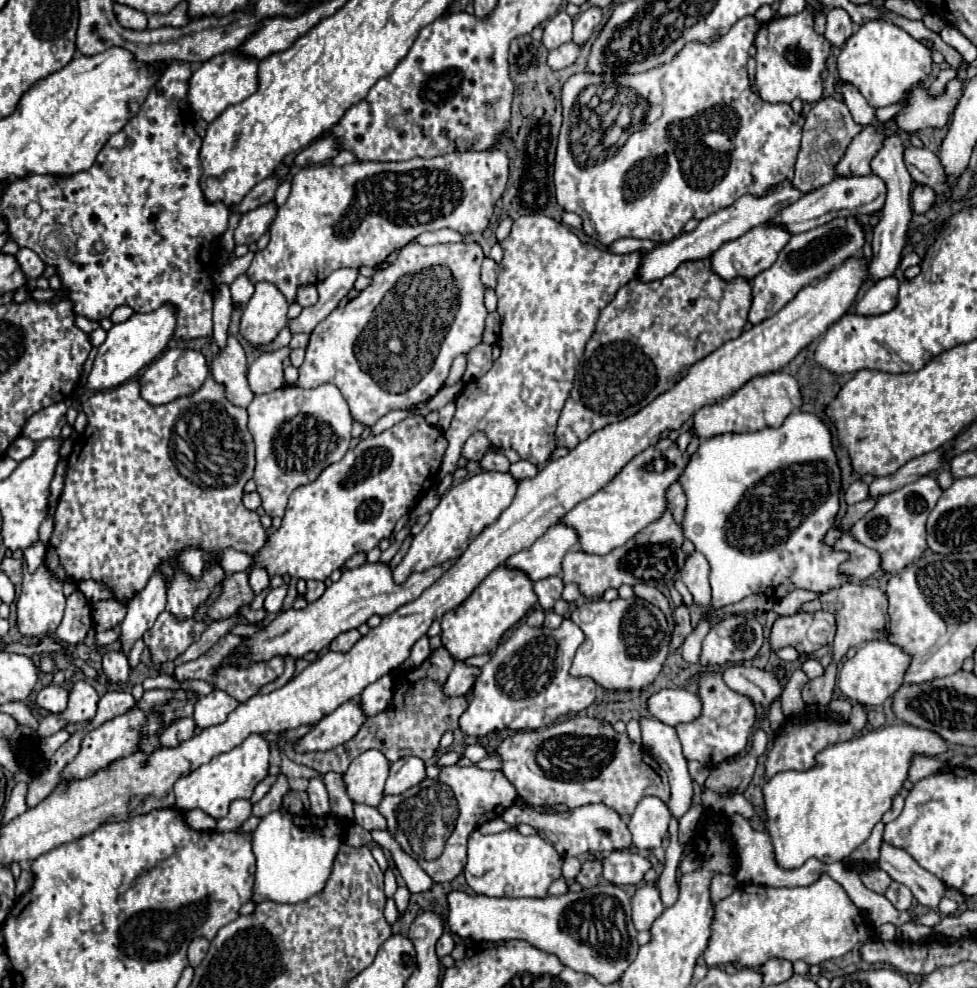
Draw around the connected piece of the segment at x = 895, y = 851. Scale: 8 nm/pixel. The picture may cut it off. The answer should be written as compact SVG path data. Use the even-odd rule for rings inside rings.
M882 843L878 867L884 869L894 881L904 883L912 895L926 907L936 909L940 899L944 897L944 883L932 875L930 871L922 869L904 849L894 847L890 843Z

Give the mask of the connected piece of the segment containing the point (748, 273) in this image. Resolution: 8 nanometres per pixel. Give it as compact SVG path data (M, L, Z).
M762 223L758 227L752 227L748 233L744 233L742 237L724 243L714 255L712 255L712 269L726 281L742 275L746 279L754 279L758 273L766 271L778 257L778 253L782 251L782 247L790 241L790 231L786 231L782 225L770 225L770 223Z

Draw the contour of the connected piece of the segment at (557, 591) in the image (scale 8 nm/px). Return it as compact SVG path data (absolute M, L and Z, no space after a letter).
M546 577L534 583L534 593L538 595L538 603L544 611L550 611L554 603L560 599L564 583L560 577Z

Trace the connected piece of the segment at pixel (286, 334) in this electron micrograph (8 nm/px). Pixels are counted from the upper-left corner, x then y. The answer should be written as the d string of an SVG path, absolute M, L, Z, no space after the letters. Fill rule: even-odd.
M286 327L286 329L282 329L282 331L276 335L276 339L274 339L272 343L268 343L268 345L260 345L258 349L264 351L264 353L268 353L268 351L276 351L276 349L280 349L280 347L286 347L286 345L290 343L290 339L292 339L292 333L290 333L288 327Z

